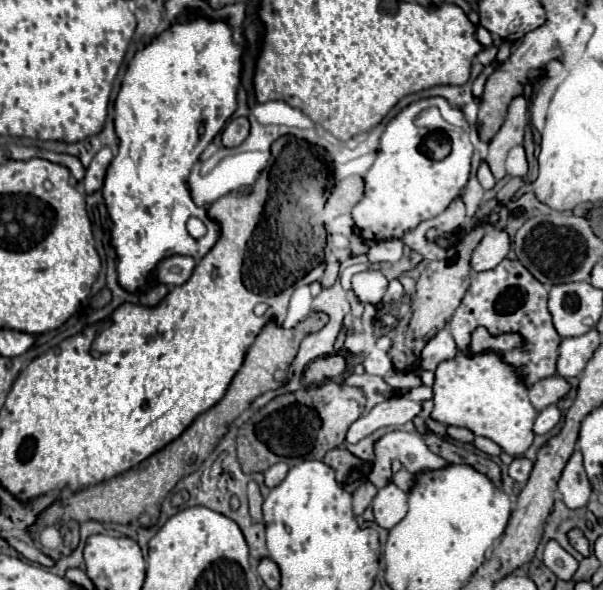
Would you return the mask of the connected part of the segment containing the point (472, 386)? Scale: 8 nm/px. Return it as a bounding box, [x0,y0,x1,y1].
[431,326,535,456]

